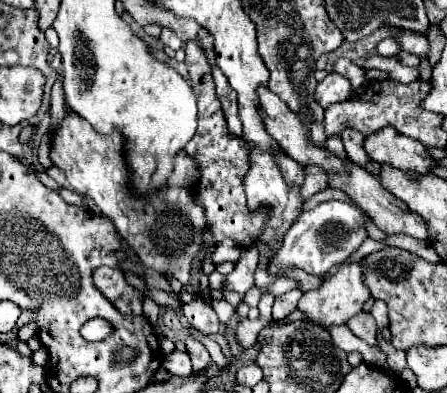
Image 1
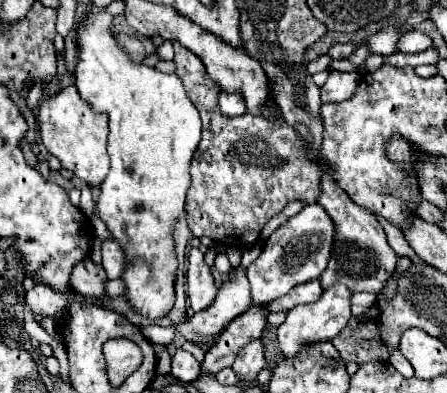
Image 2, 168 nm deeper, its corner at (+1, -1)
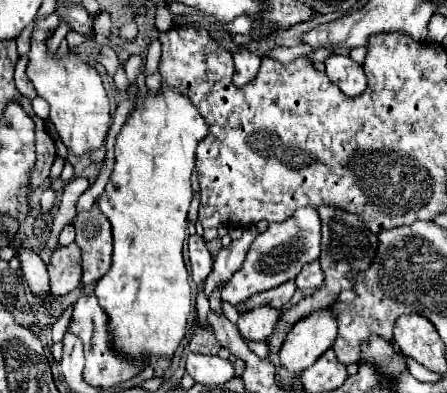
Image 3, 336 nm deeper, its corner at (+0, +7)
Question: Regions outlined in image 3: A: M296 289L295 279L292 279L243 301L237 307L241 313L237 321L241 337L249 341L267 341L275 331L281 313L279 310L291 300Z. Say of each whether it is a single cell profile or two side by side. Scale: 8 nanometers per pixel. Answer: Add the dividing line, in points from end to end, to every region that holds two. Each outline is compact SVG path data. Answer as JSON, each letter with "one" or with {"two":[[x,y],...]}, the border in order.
{"A":{"two":[[279,309],[273,306],[261,305],[251,307],[241,313]]}}

